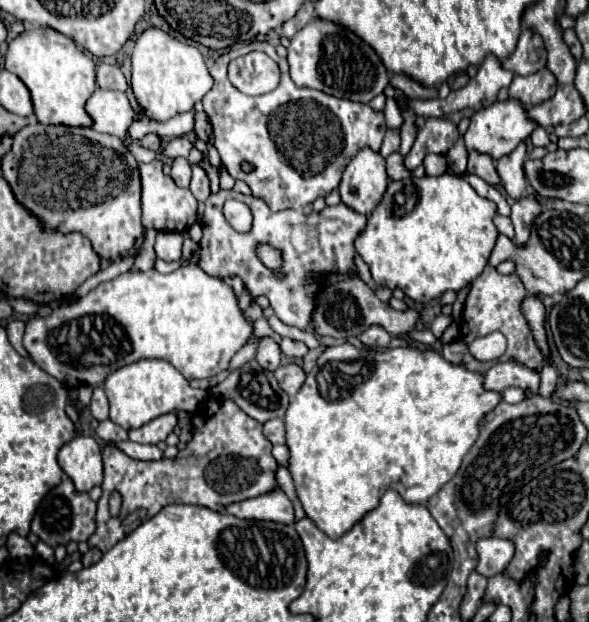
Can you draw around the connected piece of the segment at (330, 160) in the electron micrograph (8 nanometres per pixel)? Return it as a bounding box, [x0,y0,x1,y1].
[202,42,386,210]

